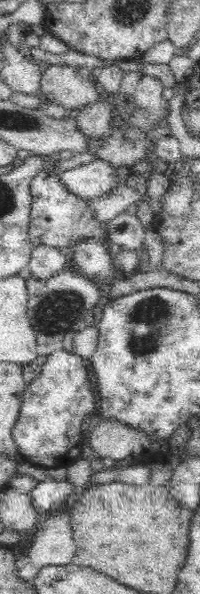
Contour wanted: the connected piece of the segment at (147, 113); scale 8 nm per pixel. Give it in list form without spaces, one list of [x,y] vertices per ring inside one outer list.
[[[145,75],[139,78],[133,94],[136,109],[126,120],[128,126],[149,130],[151,126],[155,126],[155,122],[161,120],[161,116],[167,116],[167,102],[162,98],[163,90],[164,86],[159,79]]]

